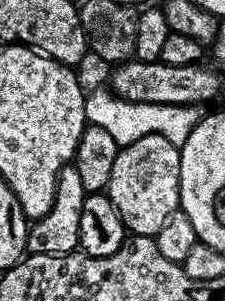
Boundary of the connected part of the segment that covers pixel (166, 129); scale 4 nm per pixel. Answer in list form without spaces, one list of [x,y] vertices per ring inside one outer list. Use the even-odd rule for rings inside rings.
[[[113,90],[90,91],[86,97],[86,121],[89,126],[105,129],[118,143],[126,147],[132,141],[140,141],[140,137],[159,135],[168,137],[172,145],[182,148],[188,141],[188,133],[194,131],[194,126],[200,122],[200,111],[197,106],[156,105],[155,103],[129,103],[126,99],[117,98]]]

